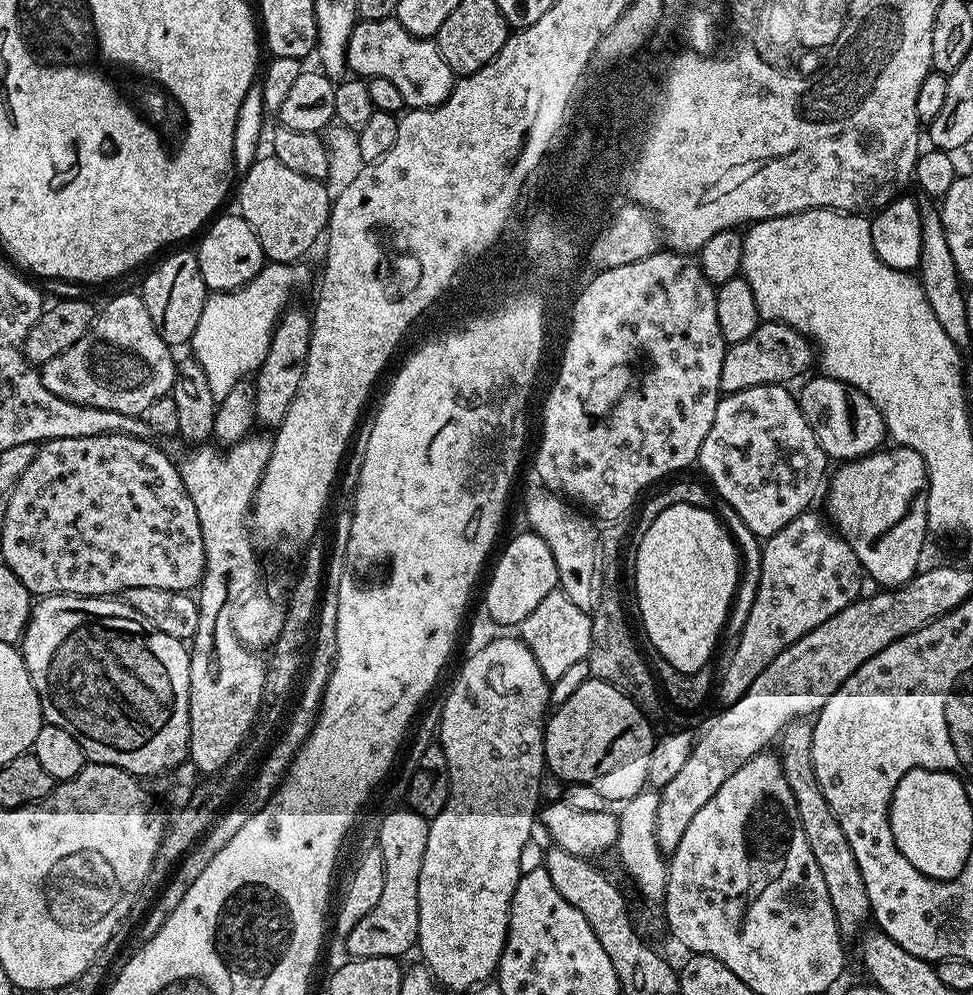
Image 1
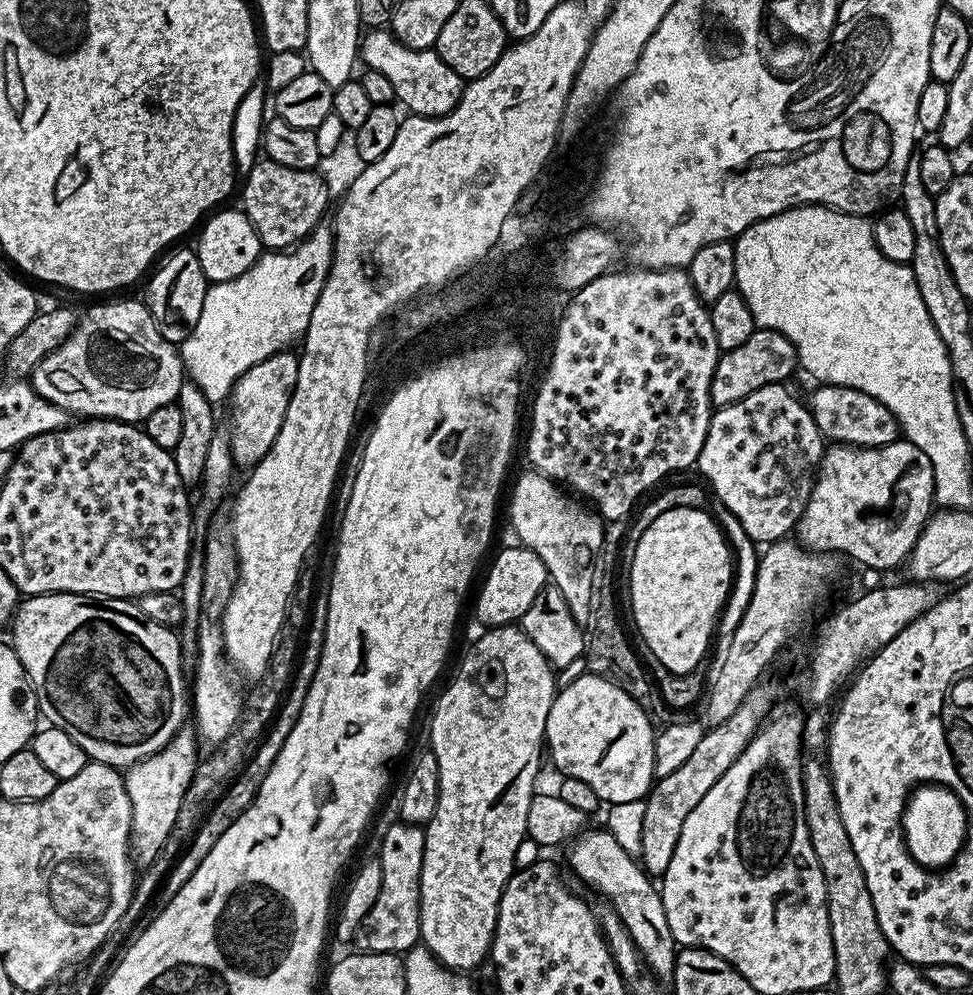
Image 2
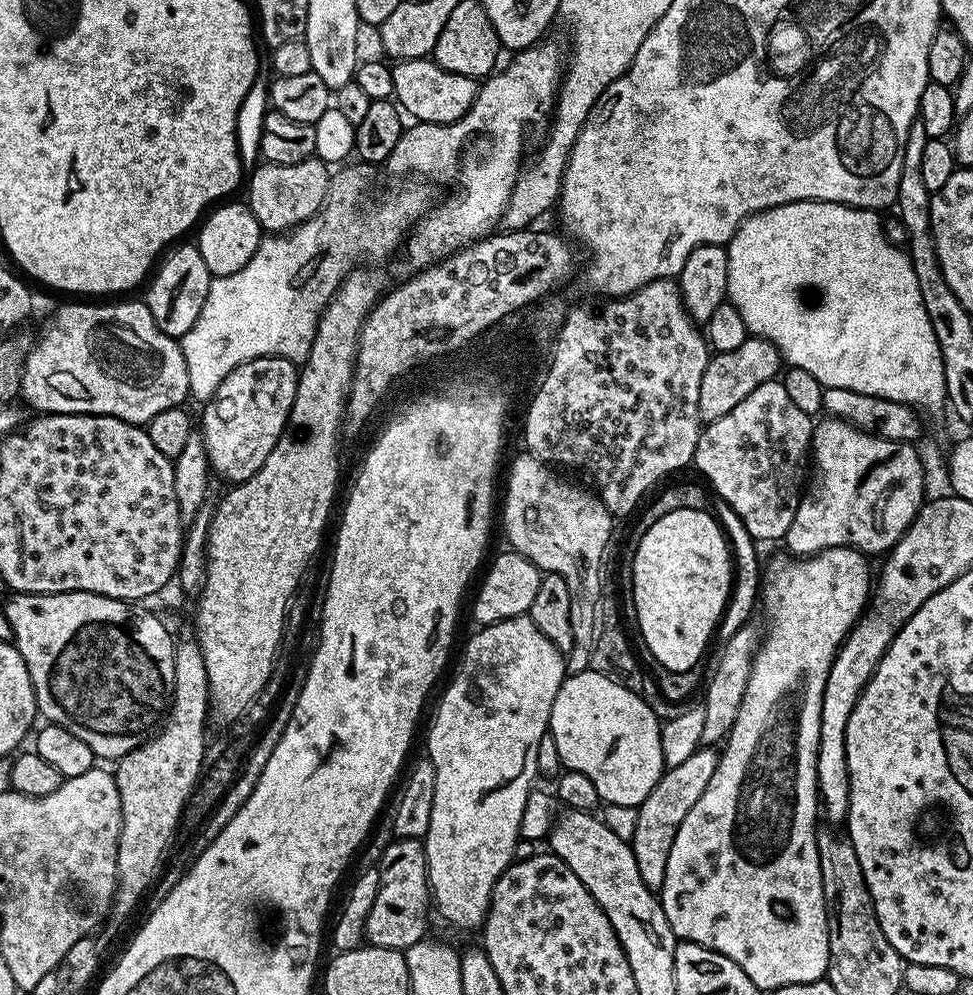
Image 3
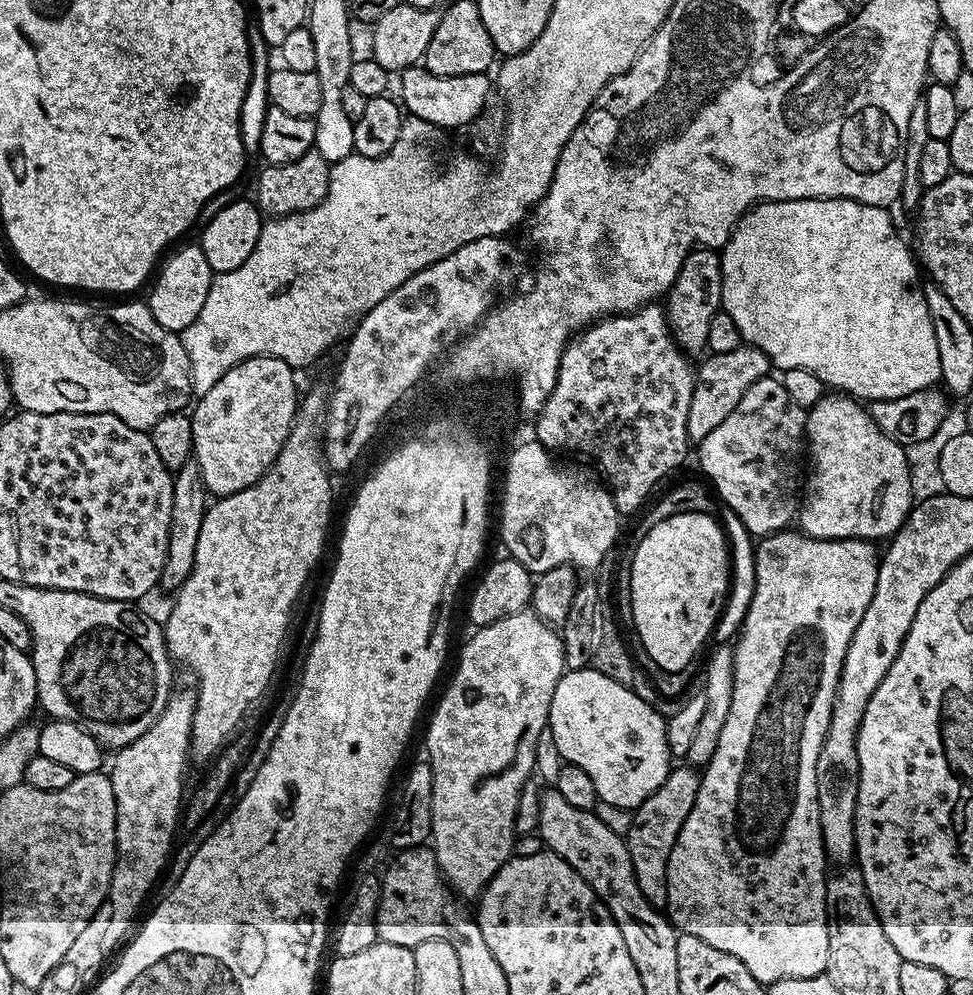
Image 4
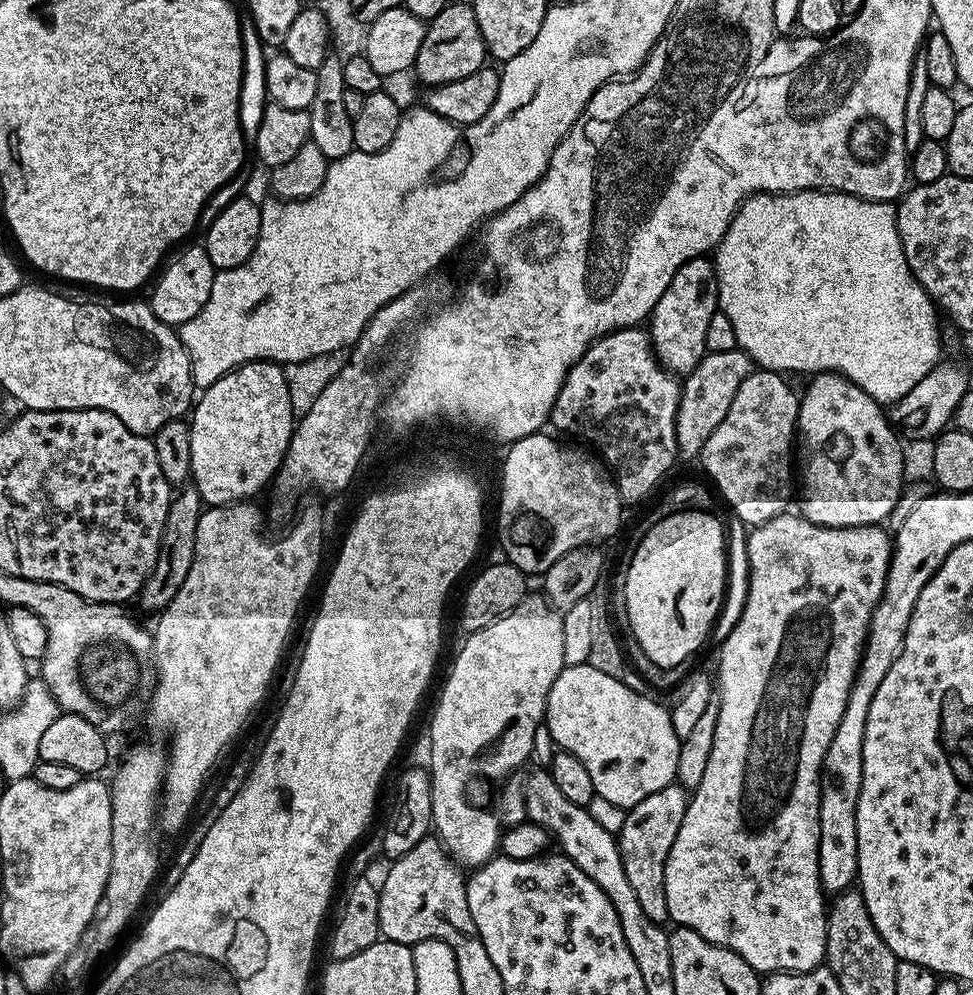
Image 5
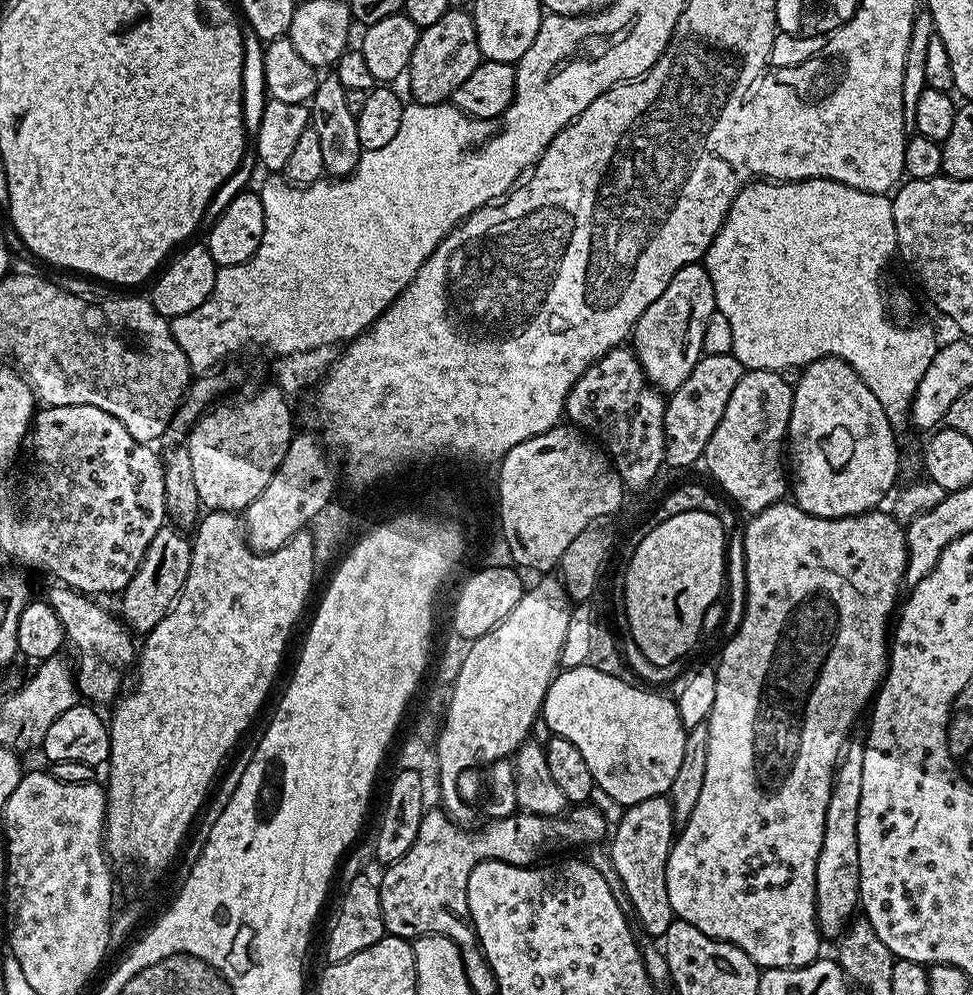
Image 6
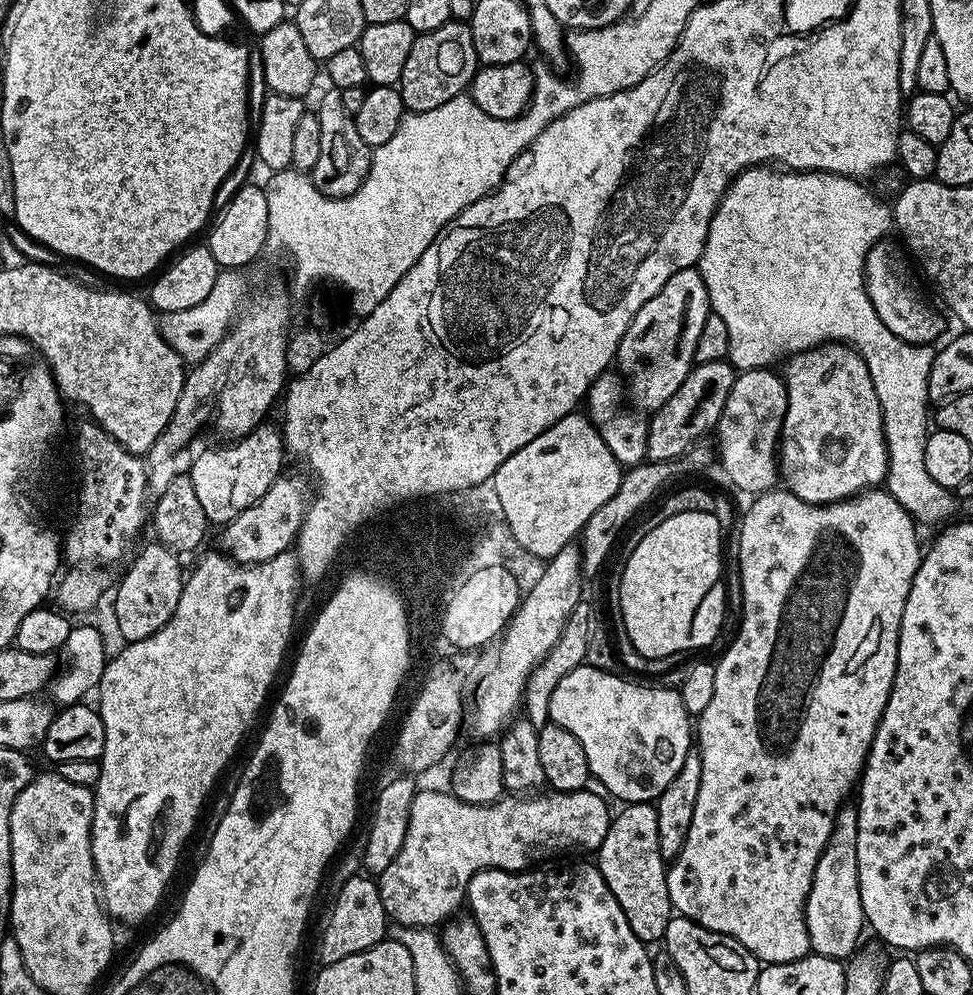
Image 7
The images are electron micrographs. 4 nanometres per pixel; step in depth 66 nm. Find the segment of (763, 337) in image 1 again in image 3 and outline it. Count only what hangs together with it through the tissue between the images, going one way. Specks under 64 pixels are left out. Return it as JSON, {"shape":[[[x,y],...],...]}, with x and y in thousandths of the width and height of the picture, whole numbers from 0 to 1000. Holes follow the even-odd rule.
{"shape":[[[770,337],[769,341],[755,352],[737,354],[726,368],[726,376],[721,376],[721,392],[717,396],[717,412],[720,423],[725,427],[734,425],[742,416],[748,416],[767,400],[767,396],[775,396],[779,388],[799,381],[803,376],[804,359],[801,352],[789,342],[781,338]]]}

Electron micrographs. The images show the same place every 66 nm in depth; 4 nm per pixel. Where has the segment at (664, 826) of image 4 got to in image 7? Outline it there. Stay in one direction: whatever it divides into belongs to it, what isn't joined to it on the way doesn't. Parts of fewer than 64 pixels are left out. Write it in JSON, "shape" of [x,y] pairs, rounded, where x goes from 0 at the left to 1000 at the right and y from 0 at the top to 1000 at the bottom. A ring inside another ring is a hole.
{"shape":[[[670,806],[642,807],[637,817],[628,821],[623,842],[618,846],[610,867],[616,872],[627,898],[635,903],[647,935],[663,951],[681,946],[682,936],[693,920],[687,897],[684,865],[676,852],[676,818]]]}

